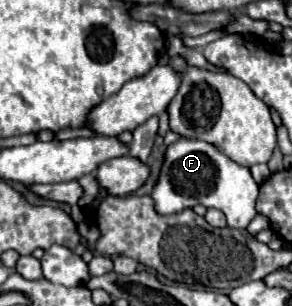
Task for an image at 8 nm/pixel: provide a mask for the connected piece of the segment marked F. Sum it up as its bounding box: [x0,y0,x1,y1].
[150,137,258,229]

